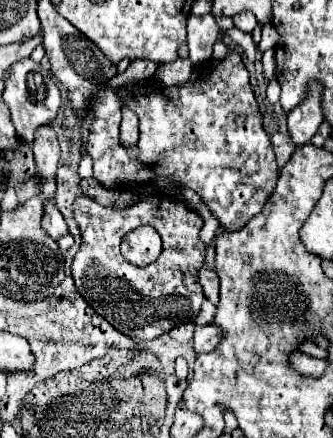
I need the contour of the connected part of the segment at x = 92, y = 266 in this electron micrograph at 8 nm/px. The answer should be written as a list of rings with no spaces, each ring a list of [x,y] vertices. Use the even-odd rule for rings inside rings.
[[[85,194],[75,198],[73,214],[83,242],[73,258],[71,274],[79,294],[99,316],[125,336],[139,340],[153,340],[179,324],[195,322],[205,298],[197,280],[197,272],[205,264],[205,244],[199,238],[203,218],[199,214],[161,196],[149,196],[131,208],[115,210],[97,204]],[[139,224],[153,226],[163,238],[161,256],[145,268],[125,262],[119,250],[123,236]]]

